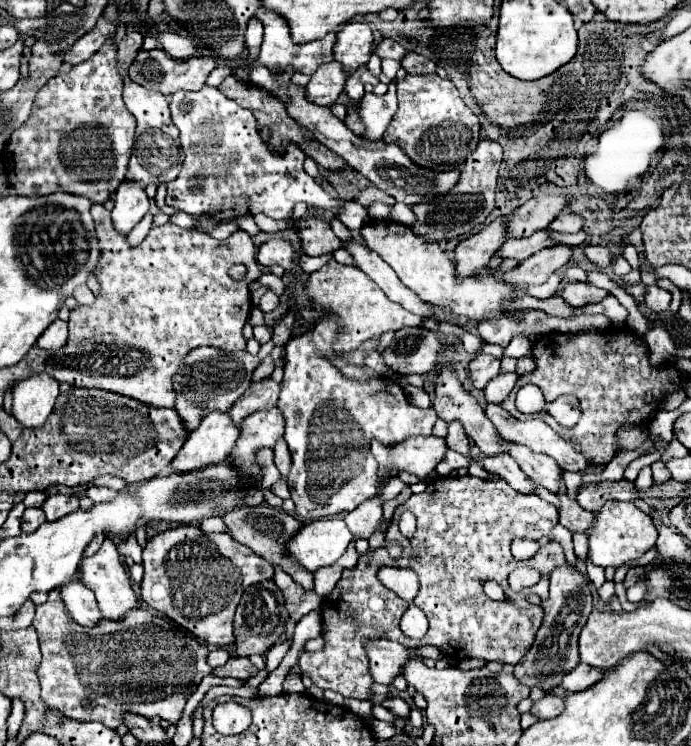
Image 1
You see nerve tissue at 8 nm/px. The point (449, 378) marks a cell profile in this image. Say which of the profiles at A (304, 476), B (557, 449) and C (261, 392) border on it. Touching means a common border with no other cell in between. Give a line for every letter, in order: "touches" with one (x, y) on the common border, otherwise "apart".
A: touches (435, 412)
B: touches (492, 423)
C: apart

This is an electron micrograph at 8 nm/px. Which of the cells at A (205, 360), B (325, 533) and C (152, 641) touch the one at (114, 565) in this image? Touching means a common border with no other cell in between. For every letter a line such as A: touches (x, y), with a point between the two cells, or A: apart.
A: apart
B: apart
C: touches (125, 615)

